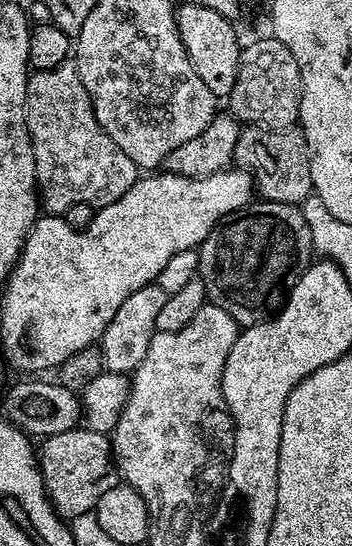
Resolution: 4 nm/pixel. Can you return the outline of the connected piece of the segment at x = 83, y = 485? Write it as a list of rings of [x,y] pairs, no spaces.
[[[75,428],[49,435],[41,439],[37,456],[38,469],[42,483],[46,486],[46,493],[50,495],[50,503],[63,520],[91,513],[100,496],[104,496],[108,488],[119,485],[120,471],[111,439],[100,432]]]

